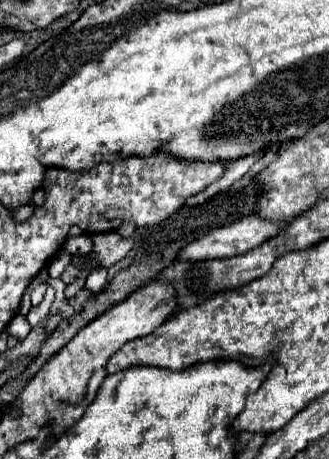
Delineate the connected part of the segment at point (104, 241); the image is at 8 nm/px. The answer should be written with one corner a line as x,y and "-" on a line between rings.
101,233
93,235
93,257
95,257
95,267
111,267
113,263
121,261
131,245
135,242
135,237
125,238
117,233

